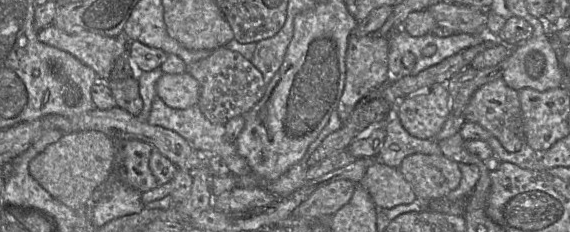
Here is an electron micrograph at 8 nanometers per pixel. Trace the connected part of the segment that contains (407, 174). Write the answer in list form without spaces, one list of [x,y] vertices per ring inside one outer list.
[[[412,154],[403,159],[398,169],[412,186],[417,198],[423,201],[446,196],[461,181],[459,164],[443,154]]]

